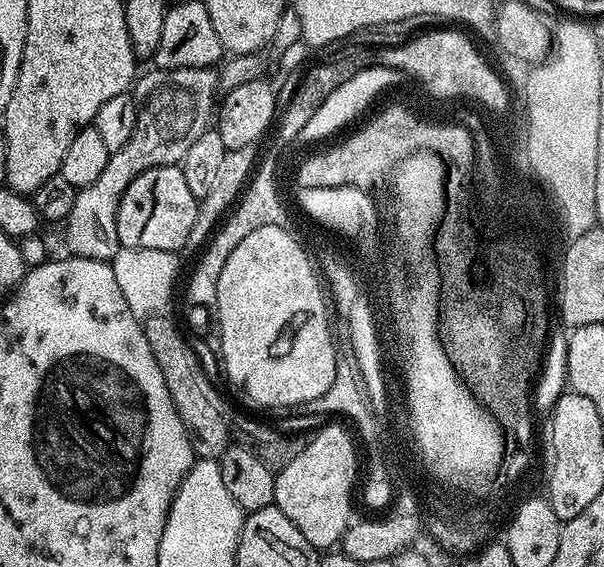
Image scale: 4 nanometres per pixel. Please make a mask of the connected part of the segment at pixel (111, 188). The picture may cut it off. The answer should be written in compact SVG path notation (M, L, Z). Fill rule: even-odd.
M156 68L139 77L131 89L130 95L136 104L136 117L134 118L134 132L116 152L109 155L106 167L102 174L90 182L90 186L79 189L74 198L74 210L70 210L68 219L63 225L64 240L68 243L67 251L74 256L82 258L94 258L111 262L120 251L120 239L118 238L118 206L120 195L142 174L151 168L166 166L167 164L179 165L184 159L186 150L194 146L194 141L203 132L209 131L208 119L213 119L214 109L218 104L218 76L212 68Z

